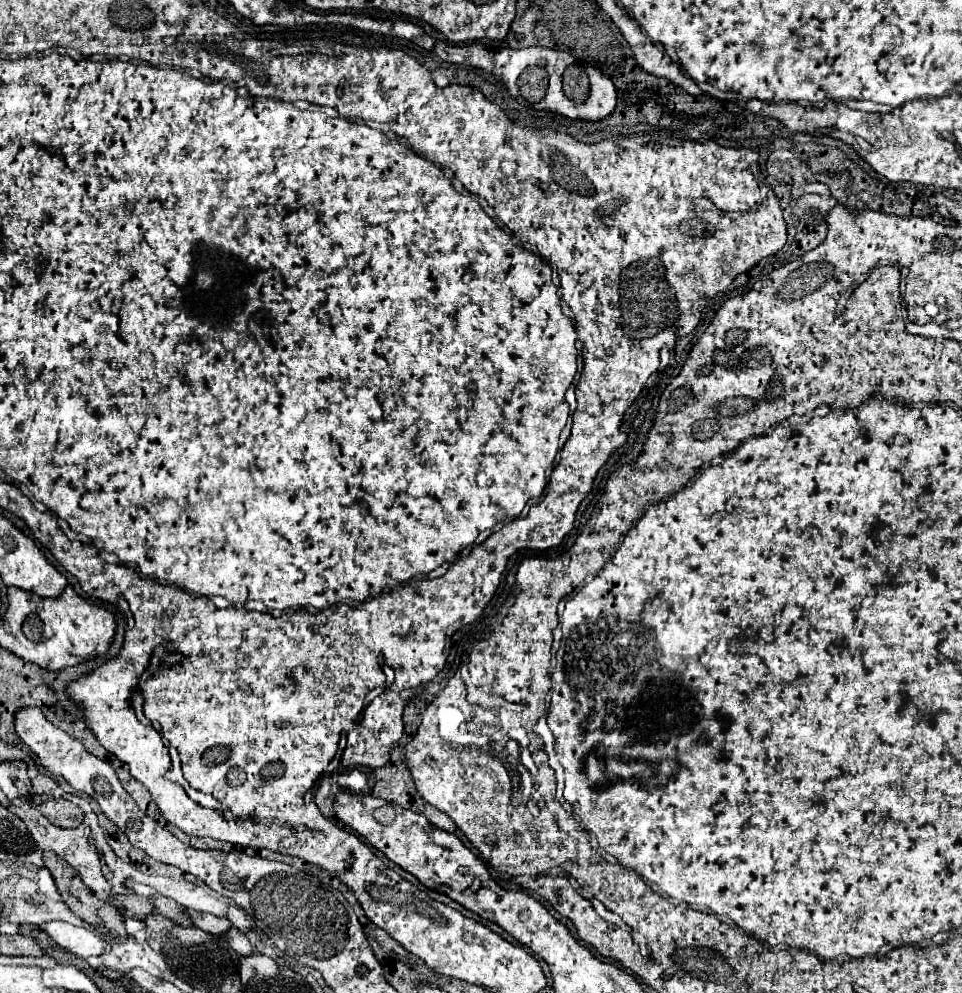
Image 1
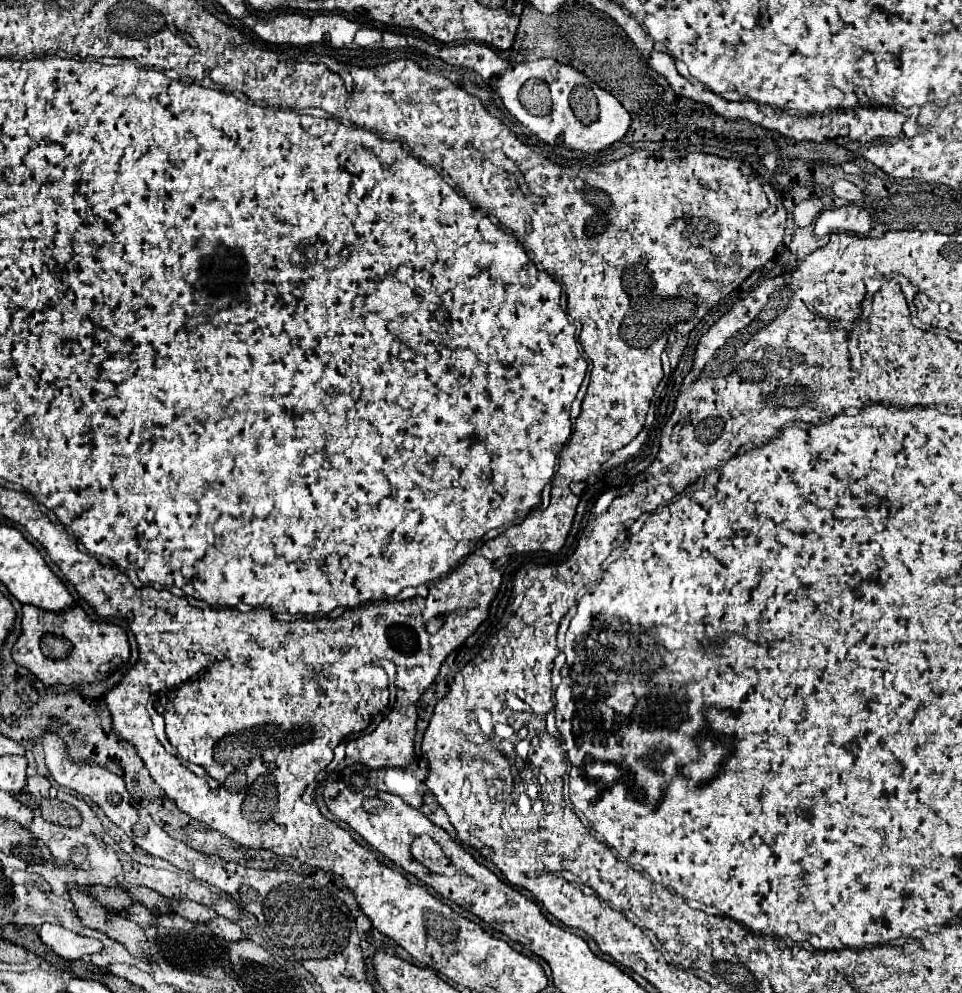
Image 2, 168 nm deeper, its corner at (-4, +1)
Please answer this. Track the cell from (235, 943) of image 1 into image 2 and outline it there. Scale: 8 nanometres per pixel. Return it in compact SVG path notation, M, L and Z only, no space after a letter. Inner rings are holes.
M217 917L217 921L211 921L207 925L215 935L223 937L225 941L241 941L243 939L243 931L237 923L225 919L225 917Z

